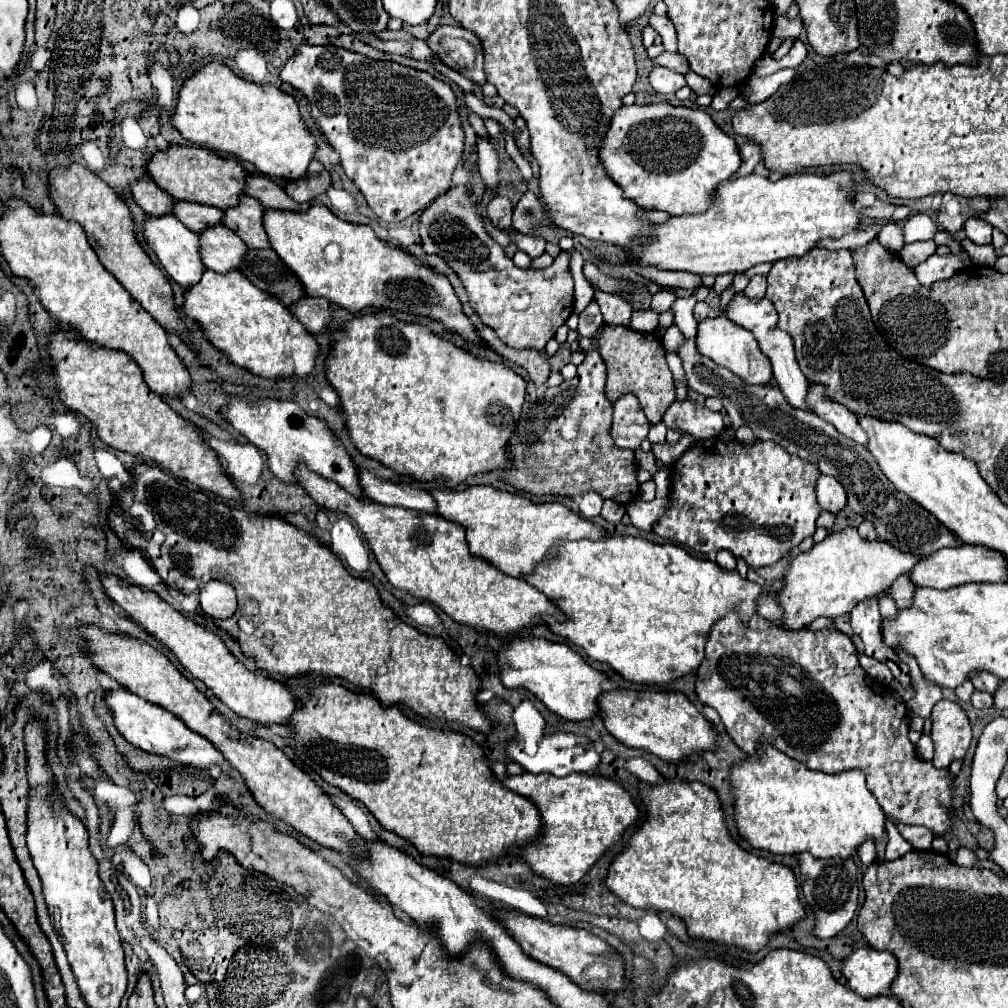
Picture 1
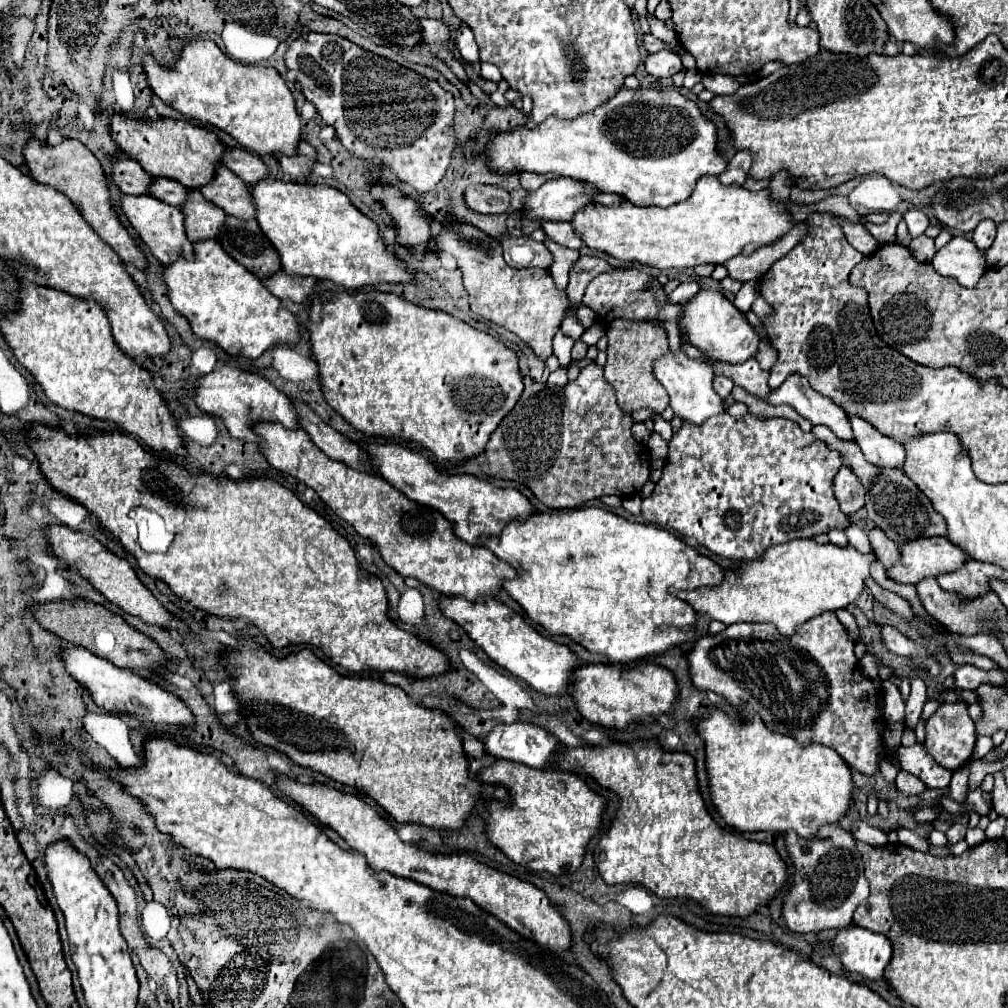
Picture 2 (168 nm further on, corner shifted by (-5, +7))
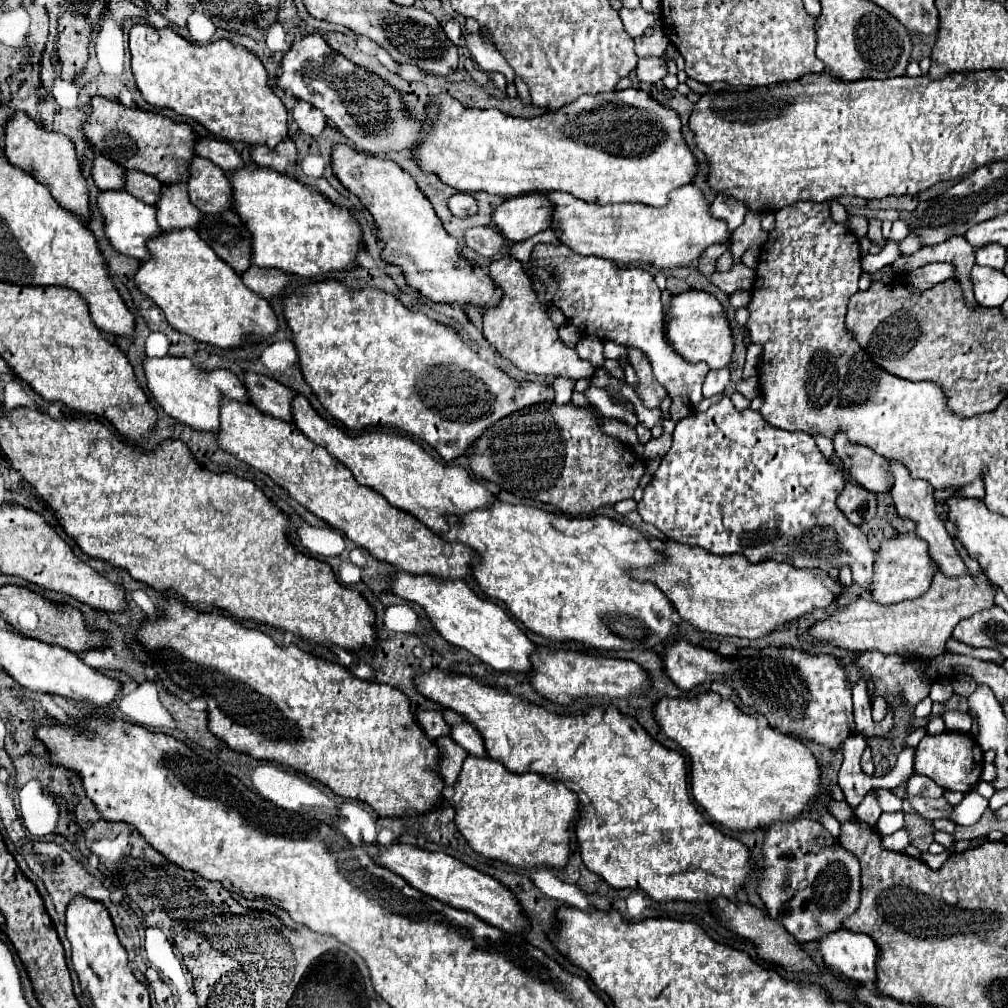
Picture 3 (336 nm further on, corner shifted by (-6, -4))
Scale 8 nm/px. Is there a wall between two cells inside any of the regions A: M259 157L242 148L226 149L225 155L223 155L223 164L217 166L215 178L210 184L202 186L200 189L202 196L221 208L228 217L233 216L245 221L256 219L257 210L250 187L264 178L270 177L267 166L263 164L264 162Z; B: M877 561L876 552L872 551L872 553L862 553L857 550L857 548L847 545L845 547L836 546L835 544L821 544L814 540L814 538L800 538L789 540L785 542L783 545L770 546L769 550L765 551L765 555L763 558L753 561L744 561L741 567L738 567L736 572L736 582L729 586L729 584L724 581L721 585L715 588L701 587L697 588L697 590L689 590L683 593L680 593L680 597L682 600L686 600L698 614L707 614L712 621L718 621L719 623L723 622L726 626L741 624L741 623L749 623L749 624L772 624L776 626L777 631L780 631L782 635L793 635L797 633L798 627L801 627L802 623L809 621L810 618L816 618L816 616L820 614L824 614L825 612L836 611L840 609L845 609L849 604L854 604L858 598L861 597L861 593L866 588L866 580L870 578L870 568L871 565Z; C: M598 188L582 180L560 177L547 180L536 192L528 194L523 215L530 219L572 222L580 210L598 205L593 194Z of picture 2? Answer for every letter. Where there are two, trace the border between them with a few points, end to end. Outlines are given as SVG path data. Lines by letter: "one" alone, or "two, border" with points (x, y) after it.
A: two, border (222, 164), (231, 169), (249, 187)
B: one
C: one

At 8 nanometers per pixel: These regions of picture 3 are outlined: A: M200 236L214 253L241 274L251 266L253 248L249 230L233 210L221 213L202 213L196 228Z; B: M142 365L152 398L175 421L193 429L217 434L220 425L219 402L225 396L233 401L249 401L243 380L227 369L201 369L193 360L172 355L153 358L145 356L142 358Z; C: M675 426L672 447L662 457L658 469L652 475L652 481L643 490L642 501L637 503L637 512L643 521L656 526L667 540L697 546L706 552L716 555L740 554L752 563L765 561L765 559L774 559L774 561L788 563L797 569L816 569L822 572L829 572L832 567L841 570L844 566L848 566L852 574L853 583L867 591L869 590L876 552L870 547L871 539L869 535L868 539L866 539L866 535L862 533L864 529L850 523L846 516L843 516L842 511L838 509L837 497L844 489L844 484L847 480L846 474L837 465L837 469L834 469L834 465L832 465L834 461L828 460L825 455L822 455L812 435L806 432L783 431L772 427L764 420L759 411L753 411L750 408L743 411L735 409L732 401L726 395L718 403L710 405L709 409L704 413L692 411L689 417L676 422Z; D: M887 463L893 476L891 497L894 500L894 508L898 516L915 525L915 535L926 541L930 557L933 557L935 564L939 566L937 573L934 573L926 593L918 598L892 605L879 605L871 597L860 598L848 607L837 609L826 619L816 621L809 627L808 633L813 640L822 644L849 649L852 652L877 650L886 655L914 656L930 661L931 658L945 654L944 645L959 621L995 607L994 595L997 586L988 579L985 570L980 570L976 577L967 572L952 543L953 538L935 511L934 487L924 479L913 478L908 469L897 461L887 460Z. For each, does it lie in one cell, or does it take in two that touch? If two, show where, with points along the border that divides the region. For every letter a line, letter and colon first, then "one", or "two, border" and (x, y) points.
A: one
B: one
C: one
D: two, border (940, 567), (945, 574), (952, 577), (957, 577), (967, 572)

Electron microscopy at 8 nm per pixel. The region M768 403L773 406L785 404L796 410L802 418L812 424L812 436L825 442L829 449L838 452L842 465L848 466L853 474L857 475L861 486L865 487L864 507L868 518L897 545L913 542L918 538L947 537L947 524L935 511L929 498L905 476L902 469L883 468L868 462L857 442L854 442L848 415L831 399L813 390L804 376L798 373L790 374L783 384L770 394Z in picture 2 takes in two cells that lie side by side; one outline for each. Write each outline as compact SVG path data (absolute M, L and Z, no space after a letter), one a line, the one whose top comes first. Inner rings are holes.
M790 374L783 384L770 394L768 403L773 406L790 406L812 426L826 426L842 440L854 440L847 414L831 399L811 388L801 374Z
M813 426L812 436L816 440L825 442L825 445L838 452L842 465L848 466L853 474L857 475L861 486L865 487L865 510L870 520L877 528L883 530L897 545L913 542L918 538L947 537L948 530L945 520L935 511L929 498L917 488L916 484L905 476L902 469L883 468L873 465L865 459L862 450L854 440L842 440L826 426Z

